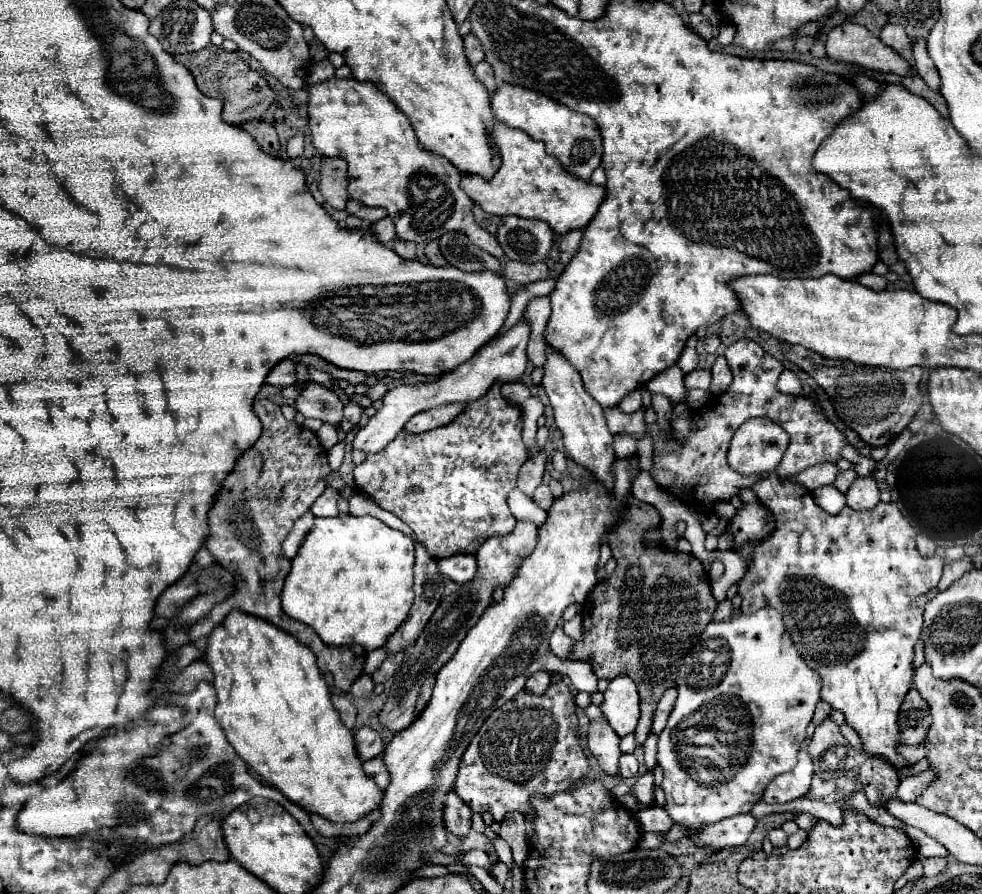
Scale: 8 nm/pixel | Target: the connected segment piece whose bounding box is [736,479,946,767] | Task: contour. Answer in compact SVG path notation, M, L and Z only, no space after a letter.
M788 479L788 481L780 481L780 489L768 493L758 493L758 501L772 511L774 519L776 519L776 527L774 531L760 541L746 541L740 549L736 549L738 555L744 557L746 561L746 573L744 577L736 583L738 585L738 595L742 597L742 613L750 615L756 613L762 607L770 607L780 611L782 621L786 625L786 631L790 633L796 649L800 651L800 657L808 663L808 667L812 667L820 677L822 677L822 701L830 703L832 709L838 709L844 713L846 723L858 731L858 735L862 737L864 743L864 751L866 753L874 753L880 755L884 759L888 759L888 763L892 763L894 767L902 767L906 765L904 759L900 755L896 755L896 747L900 745L900 727L898 727L898 709L900 703L904 699L904 695L910 689L910 681L912 681L912 659L914 659L914 645L918 641L920 635L920 627L922 627L922 617L920 617L920 607L912 607L910 601L918 595L928 593L932 587L938 585L940 575L942 575L942 567L944 567L944 557L940 559L924 559L920 557L920 553L916 551L916 529L908 523L908 519L904 519L904 515L900 513L896 503L878 503L874 509L870 511L854 511L850 507L844 507L838 515L828 515L820 505L816 505L814 495L810 489L806 489L804 485Z

